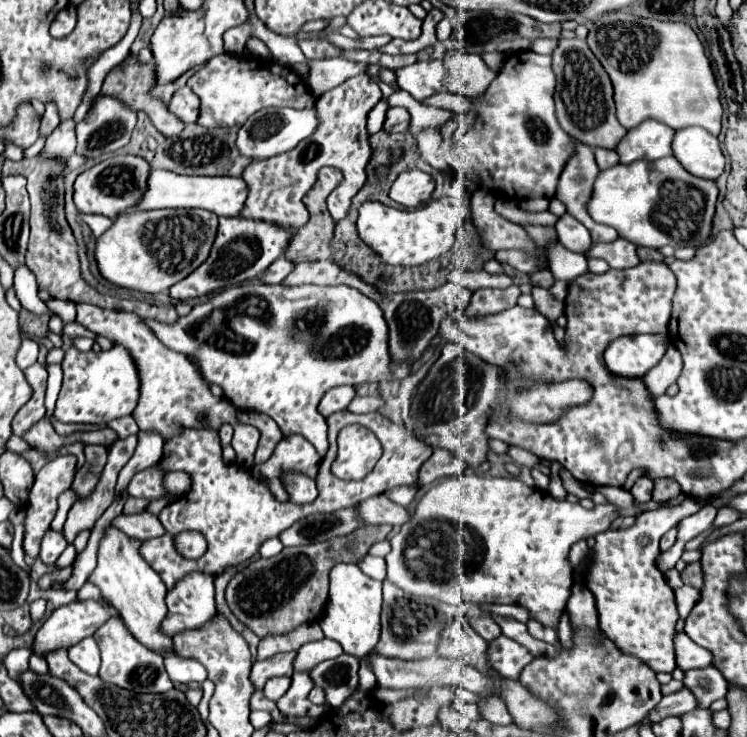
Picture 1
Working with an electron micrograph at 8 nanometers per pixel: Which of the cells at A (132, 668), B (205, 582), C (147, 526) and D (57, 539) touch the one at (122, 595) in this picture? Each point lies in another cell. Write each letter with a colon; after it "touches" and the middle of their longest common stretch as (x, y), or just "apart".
A: touches (136, 637)
B: touches (165, 616)
C: touches (125, 533)
D: apart

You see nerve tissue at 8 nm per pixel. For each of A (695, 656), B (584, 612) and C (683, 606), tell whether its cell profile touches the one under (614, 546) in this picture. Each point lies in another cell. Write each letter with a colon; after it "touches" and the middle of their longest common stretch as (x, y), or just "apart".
A: touches (674, 649)
B: touches (594, 600)
C: touches (675, 604)

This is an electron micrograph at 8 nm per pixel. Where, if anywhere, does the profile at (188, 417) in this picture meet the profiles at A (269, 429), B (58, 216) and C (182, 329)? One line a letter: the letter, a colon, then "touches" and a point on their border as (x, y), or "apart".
A: touches (252, 426)
B: touches (112, 309)
C: touches (162, 342)

